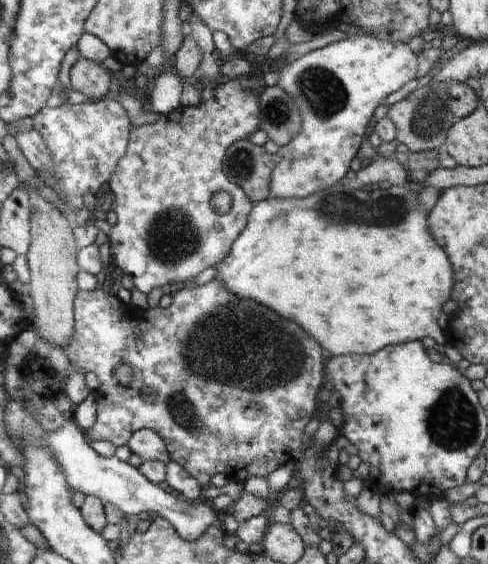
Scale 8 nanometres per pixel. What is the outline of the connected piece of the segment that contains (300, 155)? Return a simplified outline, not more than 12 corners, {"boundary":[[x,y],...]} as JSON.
{"boundary":[[347,35],[277,85],[302,131],[274,154],[271,197],[348,173],[374,109],[416,78],[402,41]]}

